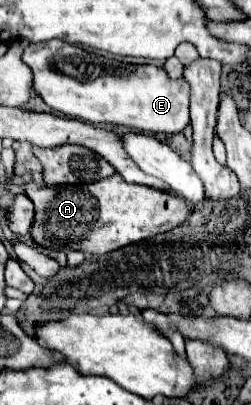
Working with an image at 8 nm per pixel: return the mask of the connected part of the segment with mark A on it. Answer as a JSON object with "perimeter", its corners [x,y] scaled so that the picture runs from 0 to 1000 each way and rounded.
{"perimeter":[[[462,425],[438,440],[351,459],[231,459],[159,464],[135,449],[104,459],[104,479],[143,509],[127,588],[167,607],[295,612],[375,632],[430,627],[502,602],[669,573],[717,558],[773,519],[757,499],[693,474],[622,469],[566,454],[510,454]]]}

